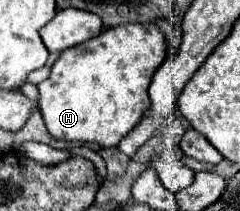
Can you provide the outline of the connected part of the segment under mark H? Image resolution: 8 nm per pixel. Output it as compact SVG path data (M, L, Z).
M140 23L106 29L100 37L94 37L92 41L86 41L76 49L66 49L52 65L50 77L38 85L40 113L44 117L48 133L62 141L98 143L104 149L116 147L140 123L142 115L146 113L150 105L150 99L148 99L150 79L154 71L164 63L164 57L168 57L164 33L154 25L150 25L150 31L148 31Z

